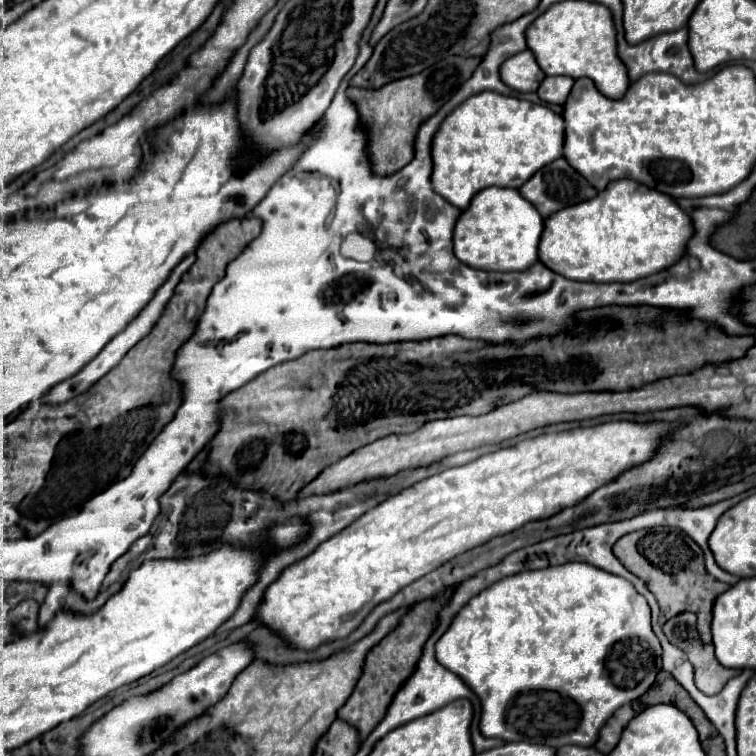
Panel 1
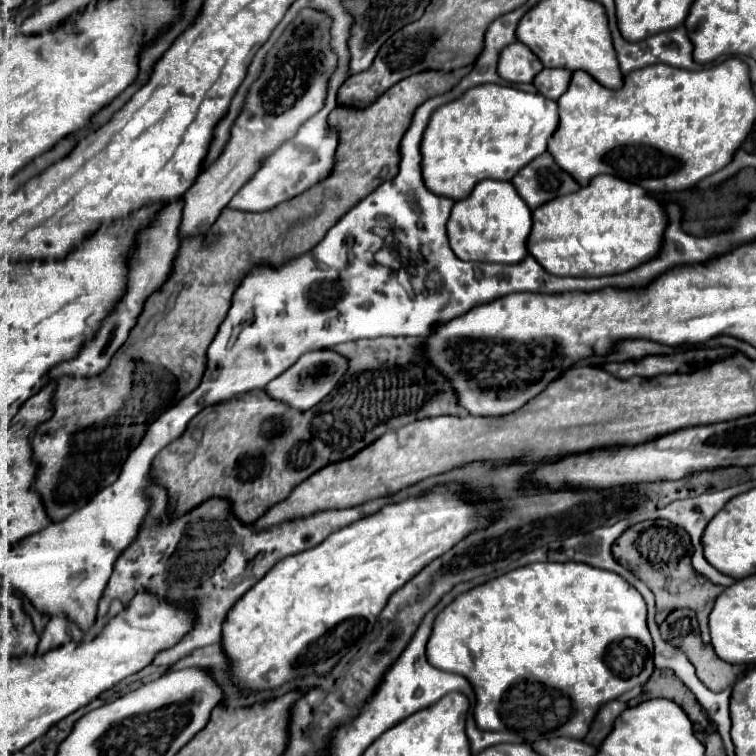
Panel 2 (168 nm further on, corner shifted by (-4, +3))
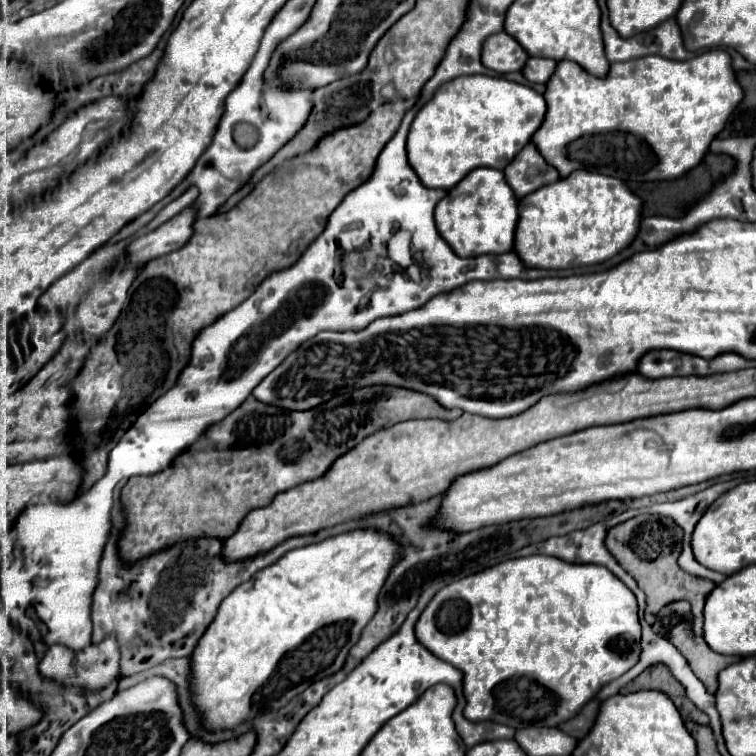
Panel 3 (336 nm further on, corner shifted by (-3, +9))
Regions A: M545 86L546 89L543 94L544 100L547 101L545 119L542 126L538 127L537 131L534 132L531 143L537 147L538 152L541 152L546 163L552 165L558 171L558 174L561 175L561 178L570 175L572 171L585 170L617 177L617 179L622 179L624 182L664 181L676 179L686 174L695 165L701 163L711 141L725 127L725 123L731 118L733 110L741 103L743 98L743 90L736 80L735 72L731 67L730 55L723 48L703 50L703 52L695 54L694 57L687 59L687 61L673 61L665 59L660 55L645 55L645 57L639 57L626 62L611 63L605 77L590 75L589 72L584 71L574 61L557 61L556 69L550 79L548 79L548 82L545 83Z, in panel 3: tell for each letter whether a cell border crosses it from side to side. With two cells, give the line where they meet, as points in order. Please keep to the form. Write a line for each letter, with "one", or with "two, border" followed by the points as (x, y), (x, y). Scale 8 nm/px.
A: one

